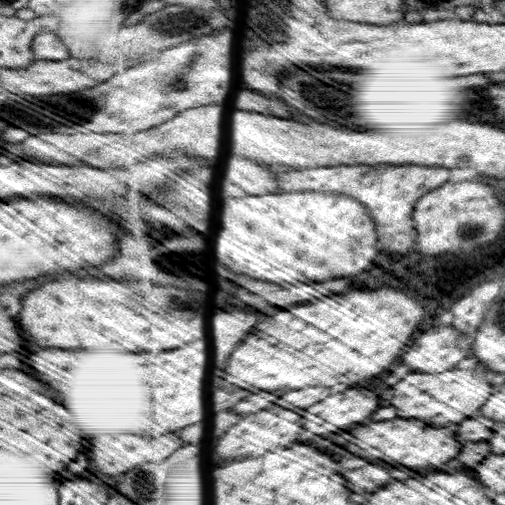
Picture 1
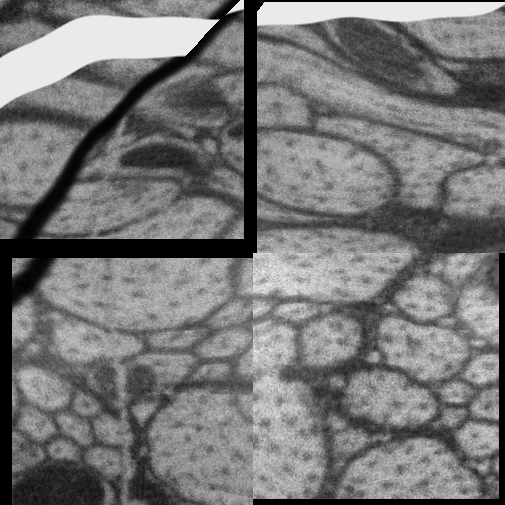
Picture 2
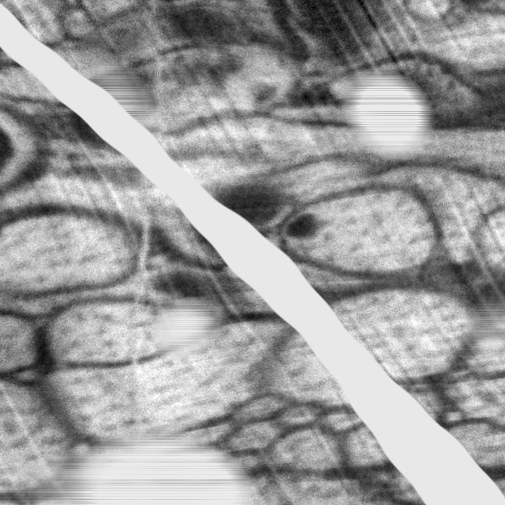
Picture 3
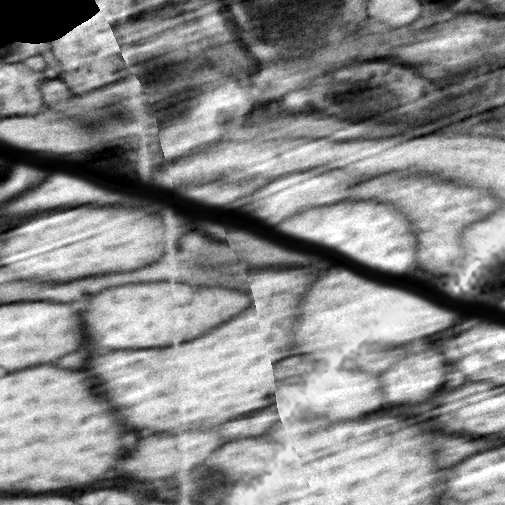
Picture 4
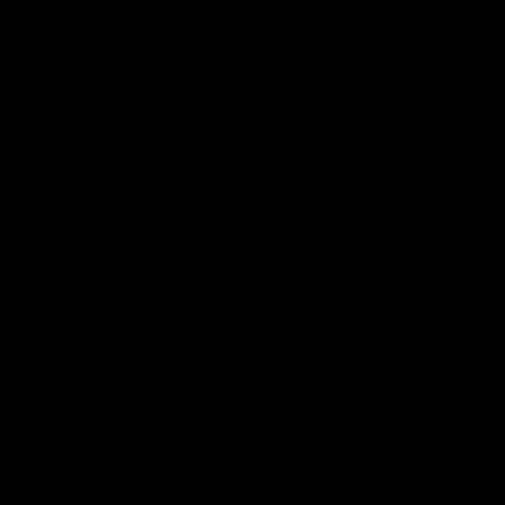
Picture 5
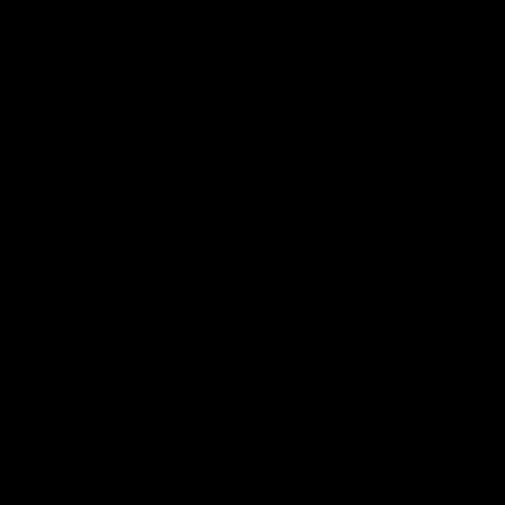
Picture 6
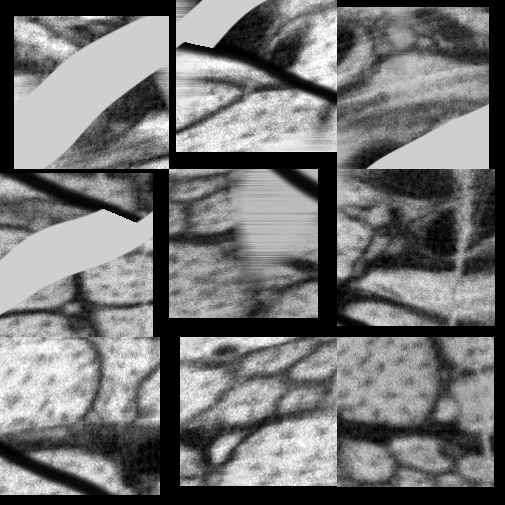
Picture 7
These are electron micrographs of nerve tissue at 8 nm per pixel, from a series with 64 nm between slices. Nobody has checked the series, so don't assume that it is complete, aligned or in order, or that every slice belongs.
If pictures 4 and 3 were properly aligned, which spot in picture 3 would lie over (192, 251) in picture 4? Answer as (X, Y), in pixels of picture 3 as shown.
(161, 270)

